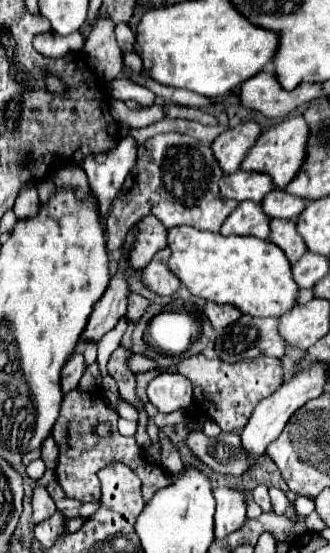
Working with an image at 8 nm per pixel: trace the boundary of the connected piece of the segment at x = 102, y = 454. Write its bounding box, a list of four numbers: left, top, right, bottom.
[52,388,172,502]

